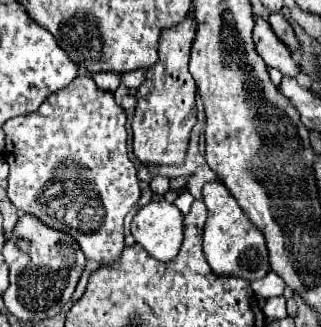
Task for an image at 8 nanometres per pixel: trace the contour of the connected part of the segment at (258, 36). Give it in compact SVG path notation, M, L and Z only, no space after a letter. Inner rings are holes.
M255 17L253 39L255 39L257 53L261 55L261 59L265 61L267 67L275 67L287 77L297 77L299 75L299 65L293 61L291 51L273 33L271 25L265 19L261 19L261 17Z

